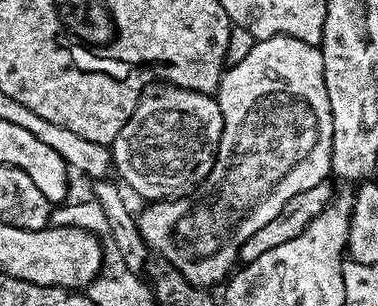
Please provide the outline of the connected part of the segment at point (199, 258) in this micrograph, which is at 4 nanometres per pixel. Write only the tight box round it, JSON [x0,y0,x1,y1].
[136,34,332,288]

